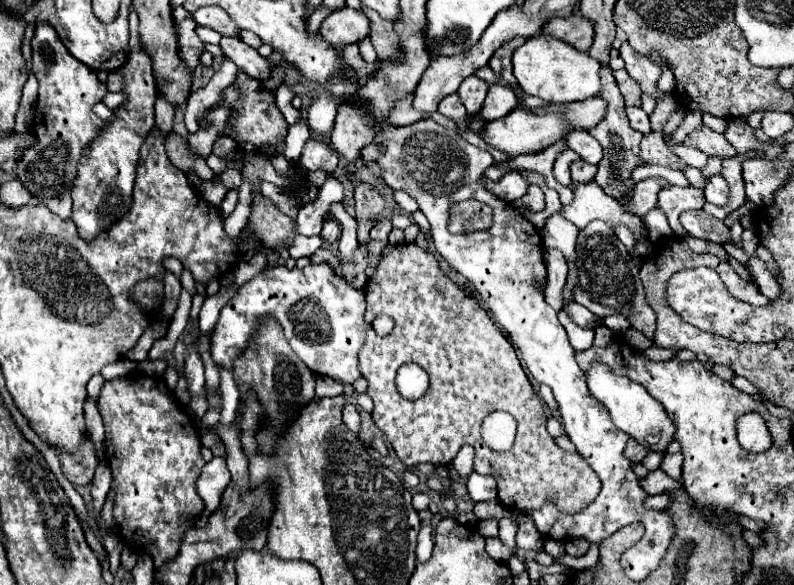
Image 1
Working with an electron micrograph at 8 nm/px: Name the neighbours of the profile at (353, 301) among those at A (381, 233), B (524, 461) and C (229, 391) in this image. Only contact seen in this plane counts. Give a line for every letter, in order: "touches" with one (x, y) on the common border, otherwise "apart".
A: apart
B: touches (359, 352)
C: touches (226, 370)

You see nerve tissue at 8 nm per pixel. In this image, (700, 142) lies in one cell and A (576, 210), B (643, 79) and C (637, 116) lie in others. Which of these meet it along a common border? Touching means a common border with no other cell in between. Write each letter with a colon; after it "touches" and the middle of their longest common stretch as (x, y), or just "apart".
A: apart
B: apart
C: apart

